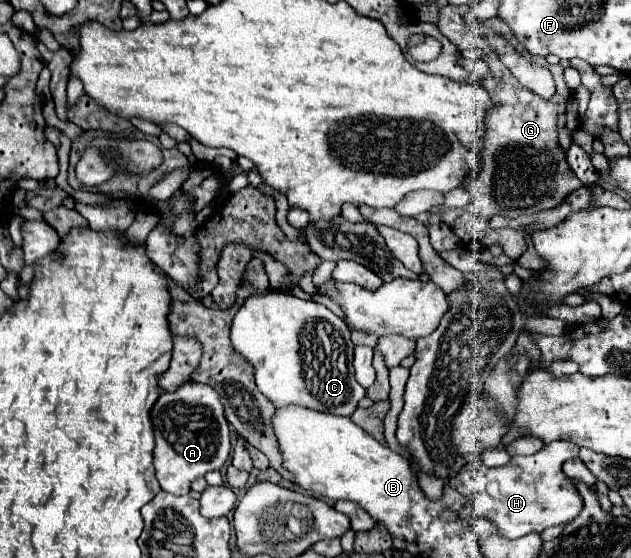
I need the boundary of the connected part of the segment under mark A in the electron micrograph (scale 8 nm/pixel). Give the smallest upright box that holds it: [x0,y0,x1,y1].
[153,383,229,495]

